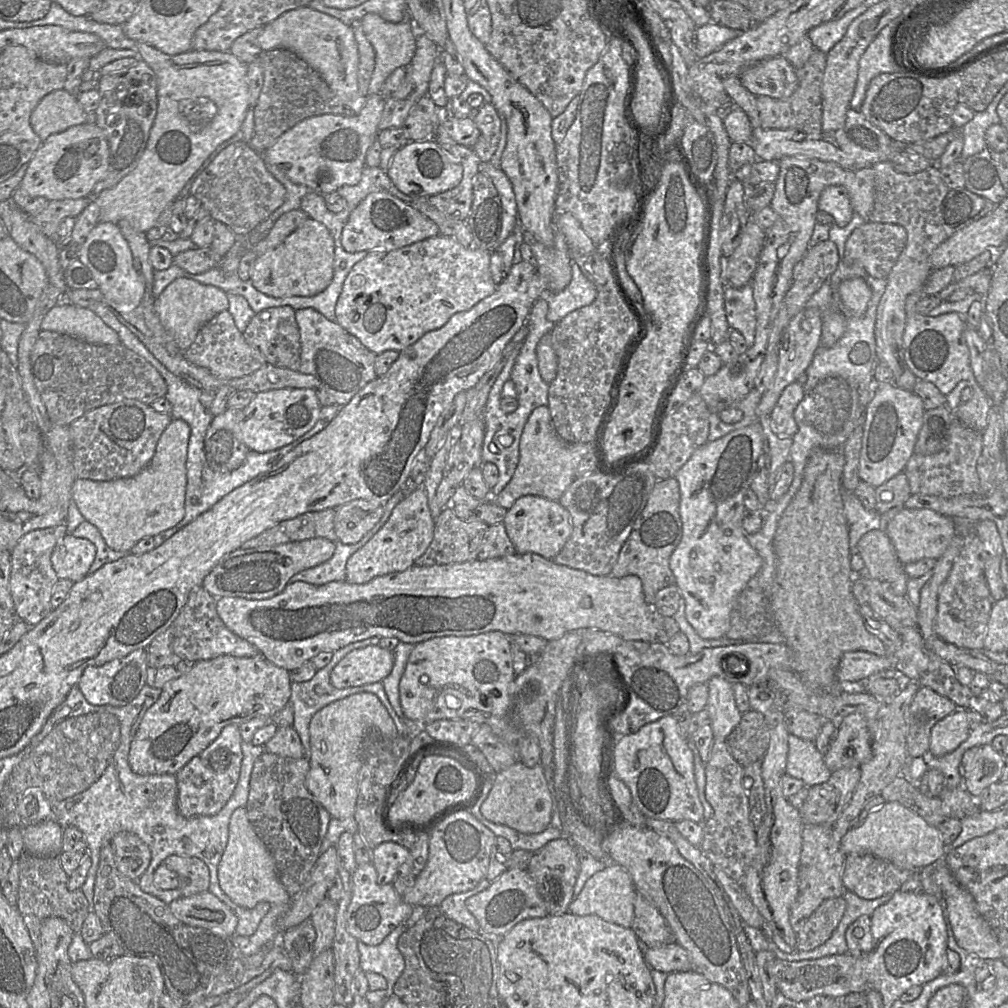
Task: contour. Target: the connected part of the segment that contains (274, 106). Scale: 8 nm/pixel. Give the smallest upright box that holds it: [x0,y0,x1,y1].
[250,49,345,154]

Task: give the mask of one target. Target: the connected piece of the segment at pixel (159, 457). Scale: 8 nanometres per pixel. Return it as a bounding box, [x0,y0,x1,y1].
[71,419,190,553]

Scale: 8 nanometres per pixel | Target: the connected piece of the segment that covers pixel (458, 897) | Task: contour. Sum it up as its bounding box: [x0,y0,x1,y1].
[439,878,491,932]

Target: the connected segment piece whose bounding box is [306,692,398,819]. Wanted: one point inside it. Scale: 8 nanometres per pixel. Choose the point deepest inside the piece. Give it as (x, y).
(338, 731)

